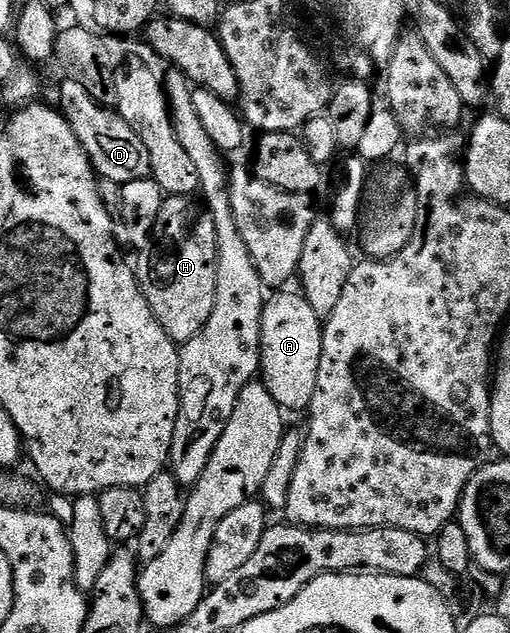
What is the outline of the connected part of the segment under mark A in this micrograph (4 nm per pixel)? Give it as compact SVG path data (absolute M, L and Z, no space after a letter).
M284 288L267 299L262 312L262 332L260 333L260 372L259 381L264 383L266 392L274 396L281 410L307 411L310 400L314 400L314 388L318 388L318 364L322 364L322 340L324 328L322 320L314 308L305 300L303 293L292 288Z

